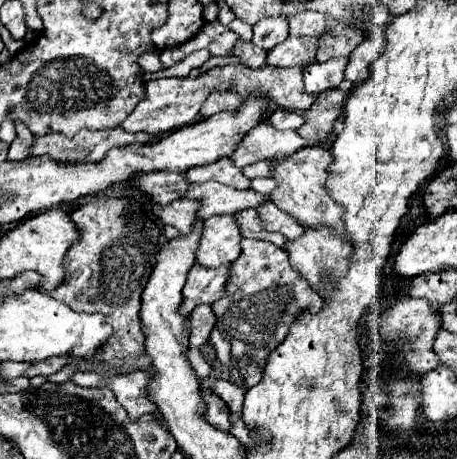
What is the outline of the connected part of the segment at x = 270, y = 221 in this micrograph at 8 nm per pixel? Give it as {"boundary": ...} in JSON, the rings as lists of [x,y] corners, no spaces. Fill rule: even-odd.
{"boundary":[[[266,201],[256,211],[266,231],[278,231],[286,239],[296,239],[302,235],[302,225],[296,223],[296,219],[292,219],[288,213],[280,211],[272,201]]]}

